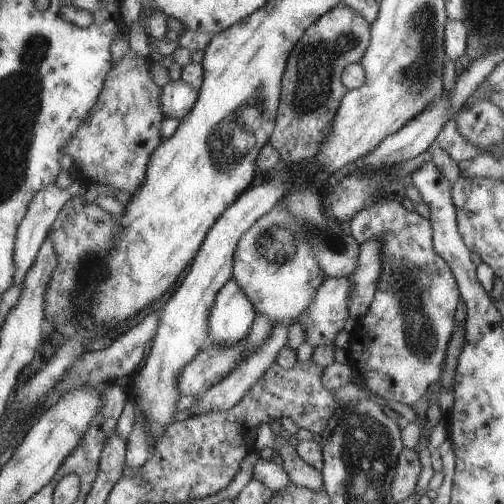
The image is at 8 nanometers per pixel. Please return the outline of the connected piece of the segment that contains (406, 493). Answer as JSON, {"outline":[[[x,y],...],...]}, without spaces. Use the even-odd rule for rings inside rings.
{"outline":[[[405,447],[399,457],[392,488],[397,503],[405,502],[415,494],[421,470],[423,470],[423,466],[421,466],[419,454]]]}

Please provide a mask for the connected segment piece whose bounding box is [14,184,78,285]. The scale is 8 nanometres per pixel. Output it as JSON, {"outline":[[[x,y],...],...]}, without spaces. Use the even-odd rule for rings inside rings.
{"outline":[[[56,184],[41,189],[28,208],[26,219],[19,225],[14,261],[14,285],[24,282],[30,268],[36,263],[38,252],[51,232],[59,212],[73,198],[77,188],[60,189]]]}

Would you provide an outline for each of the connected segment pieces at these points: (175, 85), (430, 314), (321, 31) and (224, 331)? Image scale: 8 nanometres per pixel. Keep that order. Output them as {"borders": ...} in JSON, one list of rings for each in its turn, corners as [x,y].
{"borders":[[[[182,78],[169,81],[162,94],[166,118],[177,118],[180,121],[194,107],[199,93],[200,89],[187,84]]],[[[383,196],[364,208],[352,218],[348,231],[360,245],[367,241],[380,241],[383,262],[374,303],[364,317],[351,322],[345,334],[348,361],[371,392],[412,408],[430,390],[429,386],[441,378],[447,346],[455,332],[457,309],[462,301],[458,280],[451,265],[435,248],[432,222],[417,212],[410,212],[397,200],[387,200]]],[[[341,2],[337,7],[321,16],[319,20],[316,20],[295,45],[282,80],[282,99],[280,100],[278,123],[274,128],[273,136],[268,140],[282,154],[282,160],[291,162],[289,167],[295,167],[297,162],[318,156],[322,148],[322,141],[330,132],[332,123],[342,106],[343,98],[349,91],[342,81],[343,71],[350,64],[360,62],[371,39],[372,24],[356,10]]],[[[231,279],[216,296],[216,303],[209,319],[210,345],[234,345],[241,343],[250,334],[257,316],[255,305]]]]}

